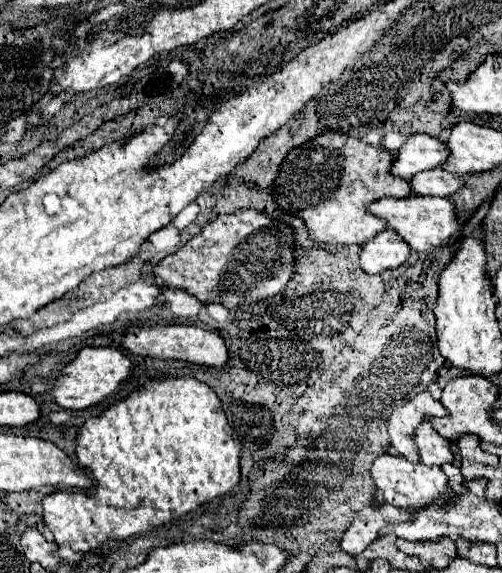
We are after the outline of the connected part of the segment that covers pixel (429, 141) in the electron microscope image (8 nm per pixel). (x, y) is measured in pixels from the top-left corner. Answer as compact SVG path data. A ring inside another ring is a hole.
M410 134L394 154L390 174L410 180L416 172L438 168L438 164L448 158L448 148L434 136L428 134Z

